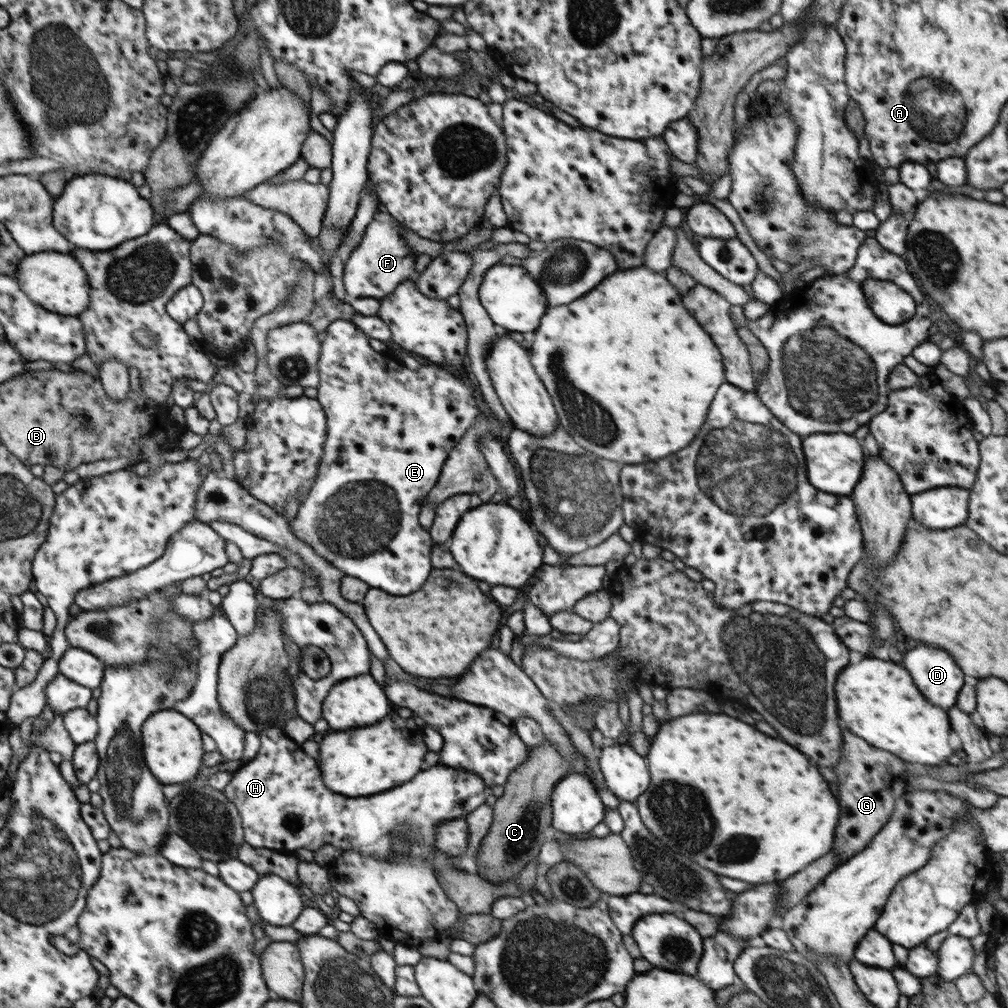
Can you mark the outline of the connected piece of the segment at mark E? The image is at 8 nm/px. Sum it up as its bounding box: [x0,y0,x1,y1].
[288,320,479,596]

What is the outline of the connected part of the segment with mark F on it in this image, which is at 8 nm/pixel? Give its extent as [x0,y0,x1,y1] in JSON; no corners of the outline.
[344,208,418,299]

